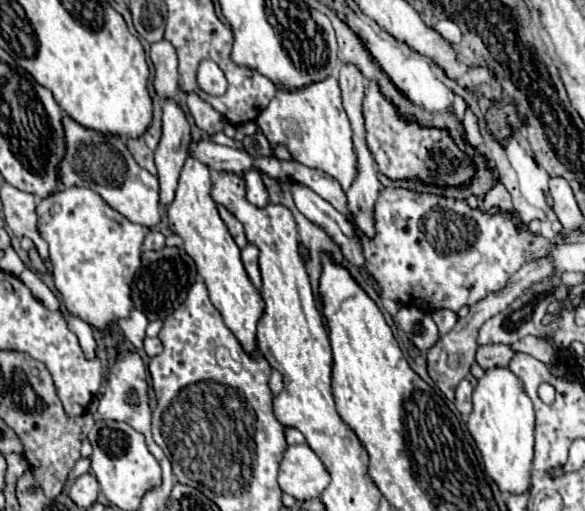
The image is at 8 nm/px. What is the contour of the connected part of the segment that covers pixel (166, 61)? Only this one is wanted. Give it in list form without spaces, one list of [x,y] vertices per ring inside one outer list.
[[[160,40],[152,44],[150,60],[156,68],[154,88],[164,98],[174,98],[178,94],[178,58],[176,50],[168,40]]]

